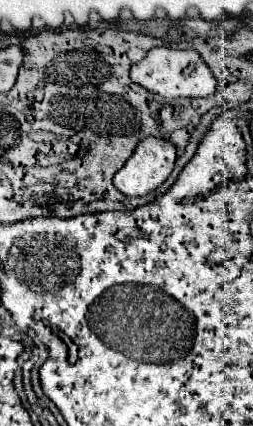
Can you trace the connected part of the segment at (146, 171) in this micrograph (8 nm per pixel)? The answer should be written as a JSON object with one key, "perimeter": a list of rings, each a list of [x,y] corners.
{"perimeter":[[[141,139],[135,155],[117,171],[113,183],[129,197],[147,195],[169,177],[175,157],[175,145],[169,139]]]}

